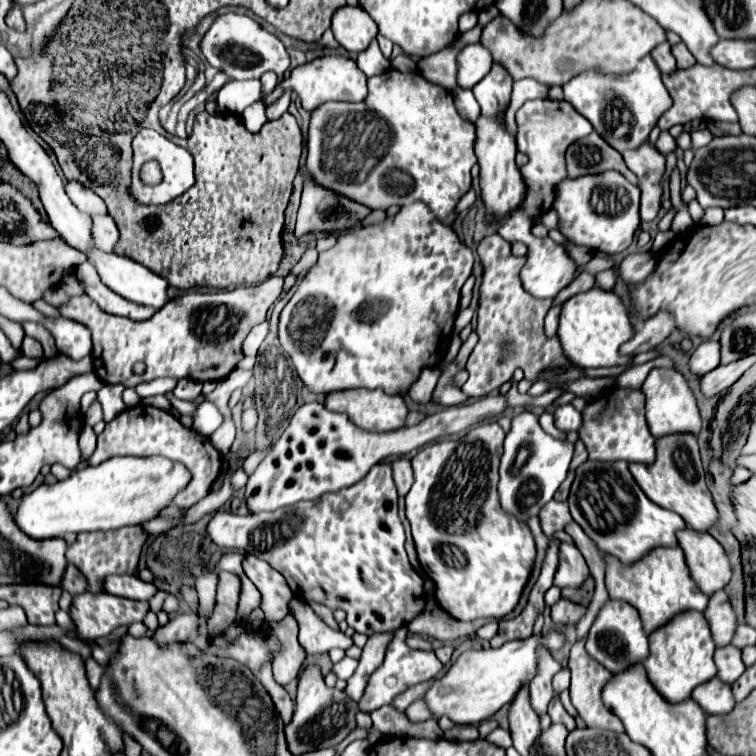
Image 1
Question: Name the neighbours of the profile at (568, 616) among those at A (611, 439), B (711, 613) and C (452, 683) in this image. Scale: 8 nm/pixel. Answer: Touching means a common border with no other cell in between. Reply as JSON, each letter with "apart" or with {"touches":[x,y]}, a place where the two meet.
{"A":"apart","B":"apart","C":{"touches":[561,625]}}

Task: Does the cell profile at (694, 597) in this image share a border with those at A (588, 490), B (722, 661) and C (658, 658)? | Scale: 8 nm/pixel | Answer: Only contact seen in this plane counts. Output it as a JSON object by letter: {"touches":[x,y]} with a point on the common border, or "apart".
{"A":{"touches":[640,558]},"B":"apart","C":{"touches":[676,616]}}

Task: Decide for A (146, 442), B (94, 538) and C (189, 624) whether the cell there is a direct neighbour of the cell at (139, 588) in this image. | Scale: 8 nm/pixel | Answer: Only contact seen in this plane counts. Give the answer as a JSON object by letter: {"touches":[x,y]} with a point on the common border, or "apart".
{"A":"apart","B":{"touches":[115,573]},"C":"apart"}

